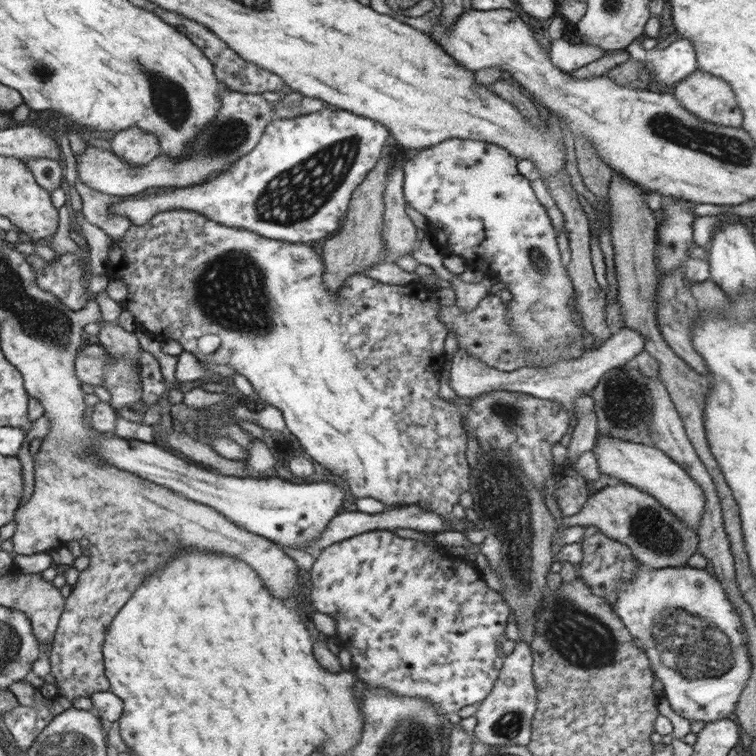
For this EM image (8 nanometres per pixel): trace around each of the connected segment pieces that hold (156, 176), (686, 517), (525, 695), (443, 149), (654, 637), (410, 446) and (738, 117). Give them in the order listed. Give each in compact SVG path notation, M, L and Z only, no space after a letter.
M224 87L219 92L221 102L218 116L205 131L198 133L192 143L181 152L182 159L173 161L170 157L158 155L148 164L134 166L116 156L111 150L88 146L78 156L77 174L82 182L98 192L112 196L130 196L142 193L151 188L184 188L202 184L218 174L222 174L239 158L246 156L261 139L266 126L274 120L271 102L262 95L244 94Z
M600 434L597 435L597 441L592 450L600 474L612 476L619 482L647 493L660 504L663 504L673 515L676 515L679 518L678 520L682 520L688 528L698 532L700 522L702 522L703 508L706 507L704 491L666 453L650 444L631 443Z
M516 641L514 650L503 658L503 667L491 693L481 702L475 716L477 741L490 746L527 746L532 742L531 726L537 711L537 690L533 677L533 656L530 645Z
M450 139L435 144L430 148L425 148L412 159L407 160L403 167L403 193L408 206L418 210L428 219L431 236L444 253L457 254L459 257L468 260L474 260L478 263L478 269L483 272L484 276L493 277L500 282L507 284L506 289L512 294L512 300L507 304L507 322L513 328L513 332L518 335L521 340L521 346L525 348L527 356L533 358L532 367L548 367L557 361L566 361L576 359L582 355L588 348L585 346L581 328L572 321L573 309L570 306L570 298L575 296L575 290L572 279L568 274L567 267L562 265L560 261L560 251L558 251L558 243L556 243L556 230L551 223L547 210L542 203L536 198L529 179L518 172L516 168L518 158L512 156L505 148L478 140Z
M685 565L684 567L668 567L658 569L638 569L635 575L624 581L616 592L616 604L612 607L615 613L621 618L621 621L626 625L631 636L633 636L633 642L640 648L649 660L649 667L653 671L653 676L657 678L663 686L663 692L668 699L670 706L676 714L686 718L689 721L701 721L702 723L714 722L722 718L728 719L730 714L735 712L735 708L746 686L748 679L751 675L752 663L750 660L749 652L747 651L747 632L743 627L743 620L741 614L734 609L732 602L728 600L724 587L720 582L720 579L711 572L708 568L698 569Z
M186 209L158 211L149 221L140 226L132 223L122 238L112 238L106 268L109 278L121 280L127 285L129 291L122 302L122 307L128 314L132 314L136 324L142 328L162 334L164 330L176 328L178 324L178 328L192 326L198 330L198 334L218 334L222 338L218 352L212 354L200 352L196 348L198 336L189 336L188 346L184 346L183 350L192 352L200 361L242 366L235 370L250 381L261 404L272 405L282 411L285 425L298 438L305 454L324 466L331 474L342 478L354 498L374 498L388 509L391 506L400 508L416 505L437 512L437 515L445 518L444 520L448 518L448 522L452 520L452 507L459 504L462 493L470 492L472 484L470 483L471 469L466 459L467 434L462 422L464 410L438 395L439 377L442 371L440 364L445 358L444 340L448 336L445 324L439 319L441 306L438 302L421 297L418 288L414 285L409 289L394 284L384 284L365 274L349 276L335 295L323 283L324 262L315 248L306 243L287 243L283 240L267 239L251 230L229 227L214 222L199 212Z
M694 71L684 80L676 83L670 90L675 95L675 99L686 108L694 117L714 125L722 127L741 127L744 122L742 111L738 106L732 87L721 78L710 74L709 72Z

